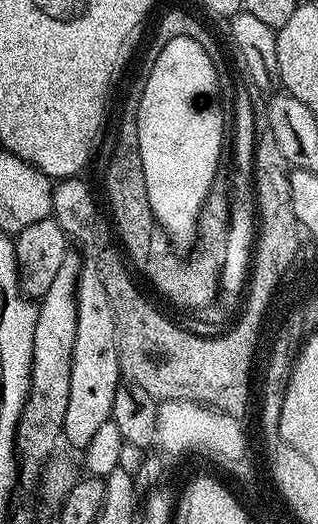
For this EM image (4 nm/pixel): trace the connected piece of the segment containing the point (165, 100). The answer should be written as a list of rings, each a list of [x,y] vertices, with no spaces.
[[[180,36],[169,41],[158,53],[154,65],[148,69],[146,89],[137,113],[138,145],[145,169],[149,209],[161,231],[172,241],[193,238],[197,234],[197,219],[215,180],[222,145],[223,117],[218,106],[218,77],[214,59],[190,37]]]

